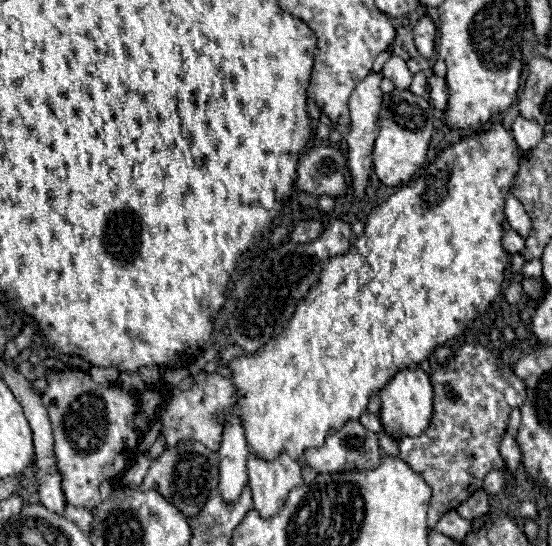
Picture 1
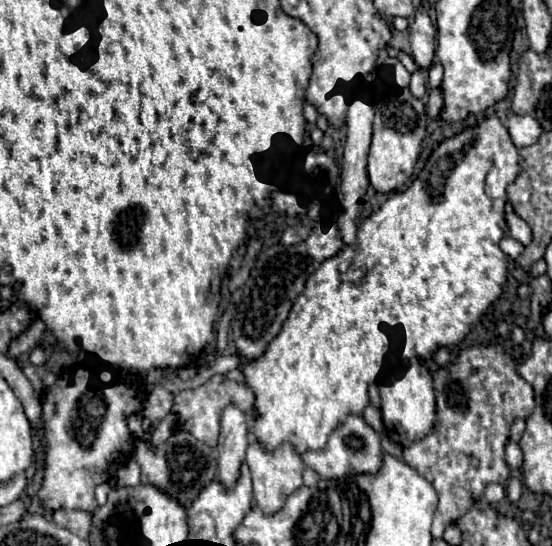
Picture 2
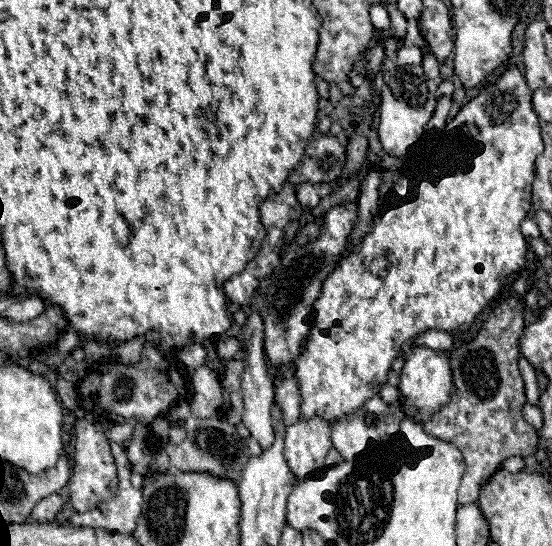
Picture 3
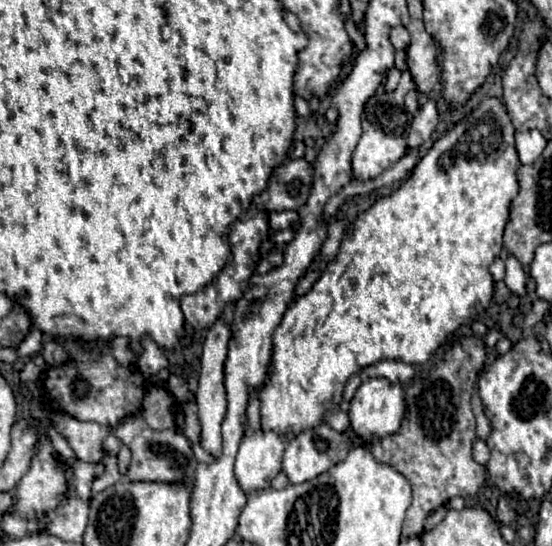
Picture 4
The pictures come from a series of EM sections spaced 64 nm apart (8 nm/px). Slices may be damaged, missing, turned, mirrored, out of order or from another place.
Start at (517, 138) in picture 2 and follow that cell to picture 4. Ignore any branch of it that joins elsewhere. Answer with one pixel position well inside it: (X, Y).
(530, 143)

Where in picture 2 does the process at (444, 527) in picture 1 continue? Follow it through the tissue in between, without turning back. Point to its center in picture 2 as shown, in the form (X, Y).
(453, 535)

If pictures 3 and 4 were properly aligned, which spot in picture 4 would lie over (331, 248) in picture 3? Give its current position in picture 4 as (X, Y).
(297, 273)

